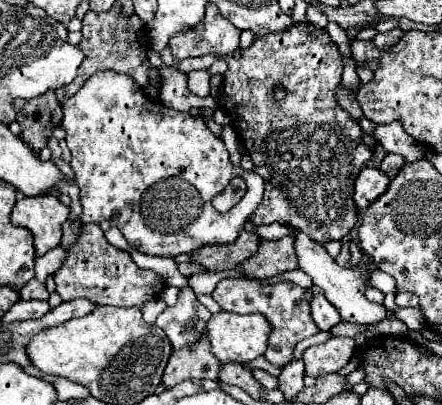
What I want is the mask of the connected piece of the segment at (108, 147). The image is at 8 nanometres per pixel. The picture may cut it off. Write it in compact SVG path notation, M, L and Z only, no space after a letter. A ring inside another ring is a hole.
M94 73L74 97L62 103L62 111L62 127L66 129L66 143L72 153L70 167L74 169L76 183L80 185L82 223L102 223L118 215L117 227L128 245L140 253L176 257L180 253L192 253L204 245L228 245L236 241L244 223L262 201L264 181L260 175L232 167L222 139L214 137L200 117L168 109L160 101L152 103L144 89L124 73ZM234 177L242 177L248 191L232 211L222 215L212 207L212 199L220 195Z

